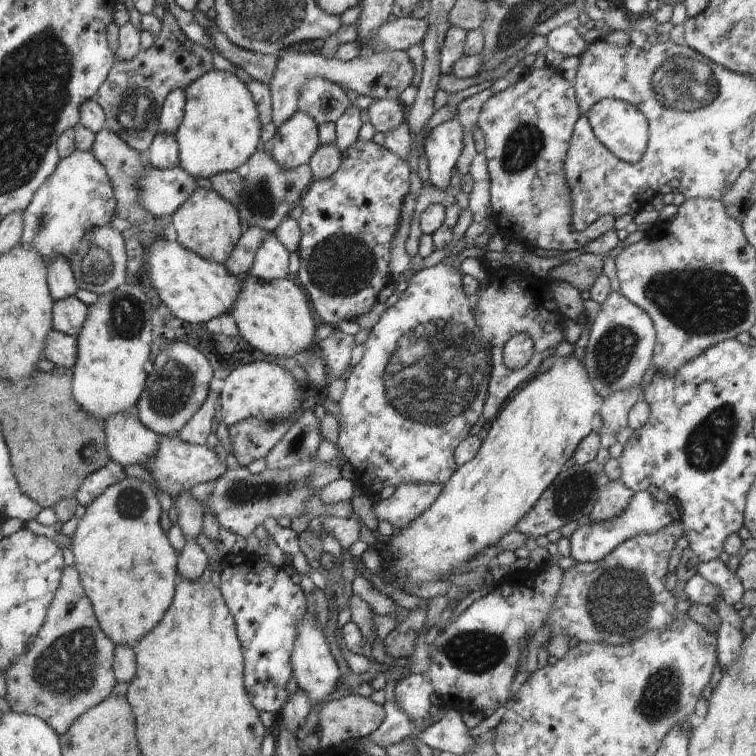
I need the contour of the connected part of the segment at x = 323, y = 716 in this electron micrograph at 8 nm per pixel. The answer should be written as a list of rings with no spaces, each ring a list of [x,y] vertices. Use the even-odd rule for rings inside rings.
[[[358,693],[349,694],[336,700],[328,700],[320,708],[317,733],[320,737],[319,747],[328,750],[350,738],[364,739],[373,734],[384,721],[384,708],[373,702],[370,697],[360,696]]]

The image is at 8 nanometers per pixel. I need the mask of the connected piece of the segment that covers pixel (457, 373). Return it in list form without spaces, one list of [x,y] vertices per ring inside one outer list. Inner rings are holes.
[[[446,259],[432,268],[423,268],[407,280],[408,288],[400,292],[399,299],[386,312],[380,316],[378,323],[369,330],[369,335],[364,342],[364,356],[357,366],[354,366],[346,381],[344,396],[338,401],[340,414],[340,432],[338,448],[346,456],[347,462],[352,465],[355,474],[354,481],[359,488],[370,497],[378,494],[383,488],[392,486],[399,488],[404,484],[440,484],[444,486],[452,474],[456,472],[455,462],[456,448],[469,436],[470,428],[476,425],[476,421],[483,414],[483,406],[488,396],[488,384],[492,372],[492,348],[490,342],[479,333],[478,324],[474,319],[472,308],[469,306],[468,294],[464,294],[462,288],[464,274],[460,268],[454,267]]]

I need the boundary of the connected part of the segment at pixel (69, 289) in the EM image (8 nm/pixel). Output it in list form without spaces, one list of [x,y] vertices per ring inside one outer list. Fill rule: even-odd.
[[[54,256],[47,263],[47,284],[53,302],[64,298],[75,297],[78,286],[74,280],[74,274],[64,256]]]

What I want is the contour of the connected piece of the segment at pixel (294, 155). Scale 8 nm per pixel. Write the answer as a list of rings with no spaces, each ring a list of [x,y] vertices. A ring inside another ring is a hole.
[[[296,110],[280,124],[272,138],[272,158],[280,164],[280,168],[298,168],[309,165],[310,158],[318,149],[319,125],[306,114]]]

